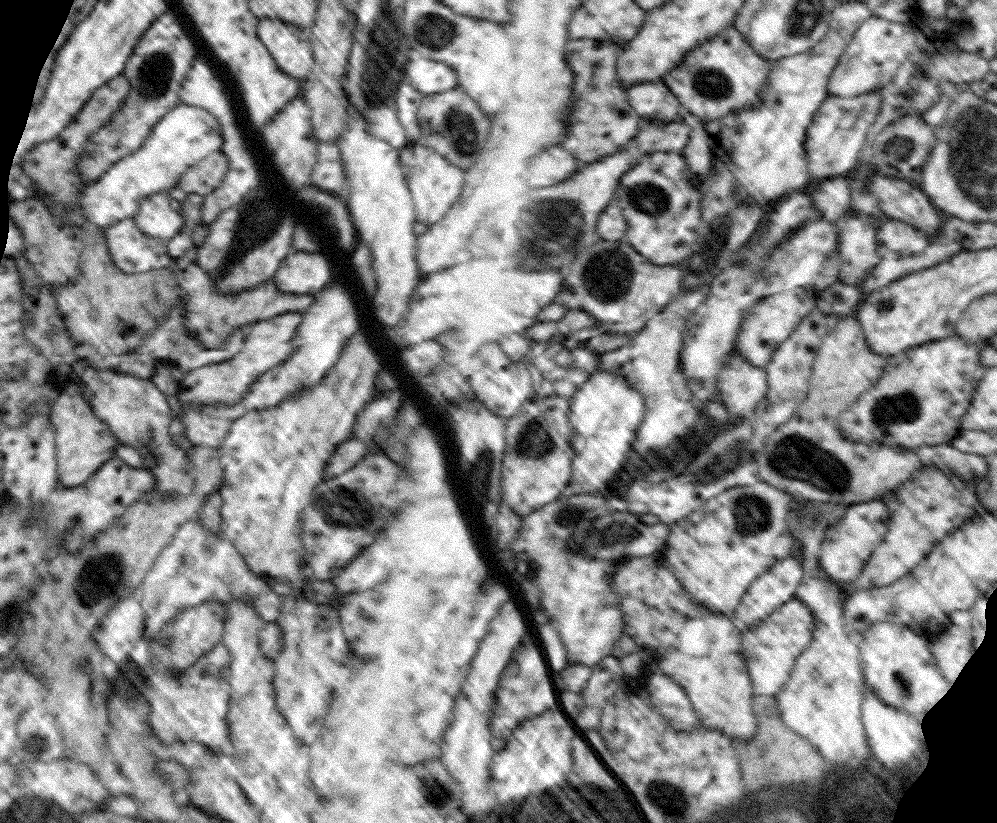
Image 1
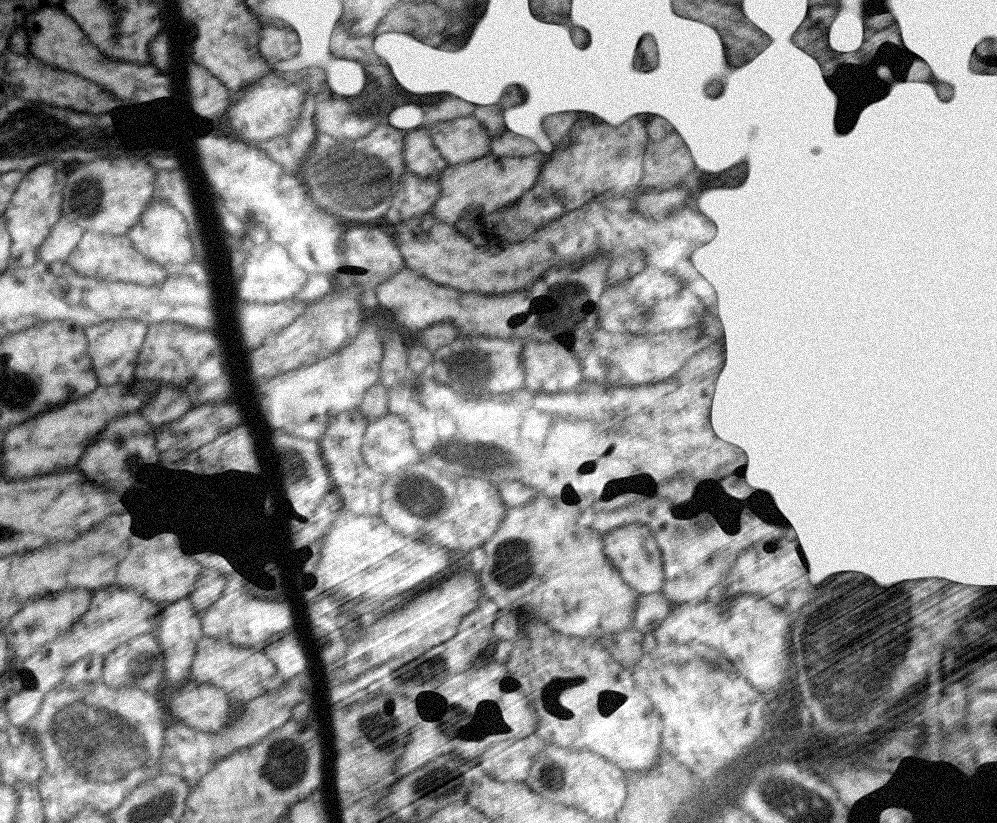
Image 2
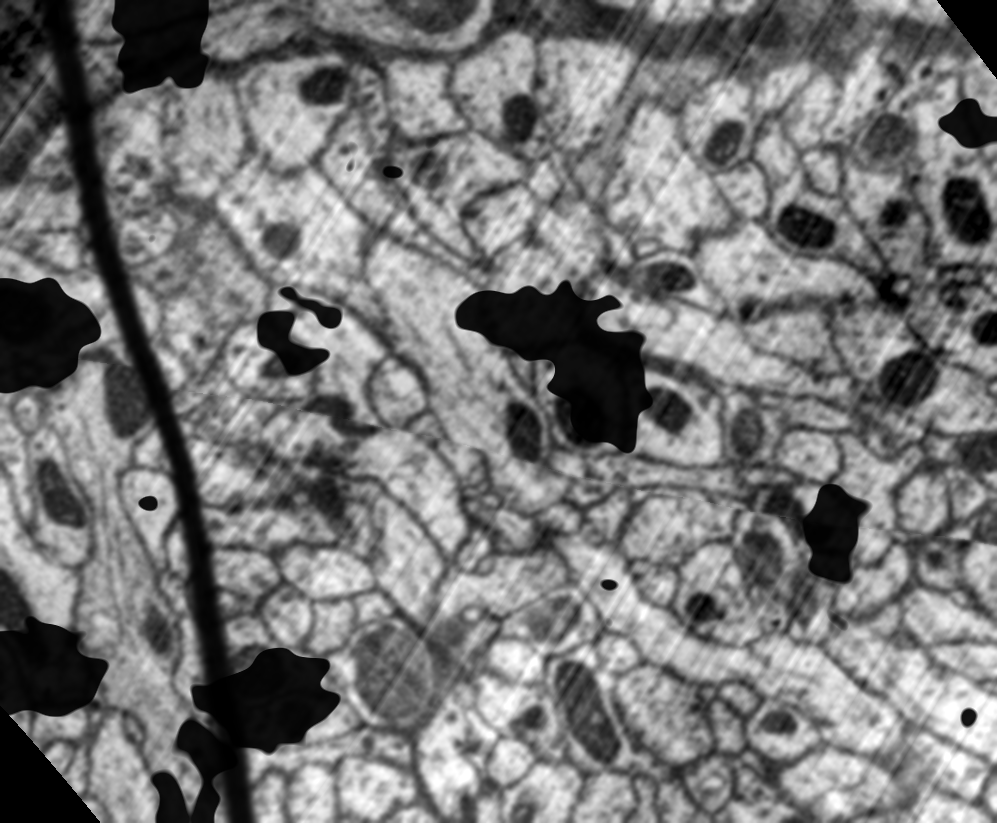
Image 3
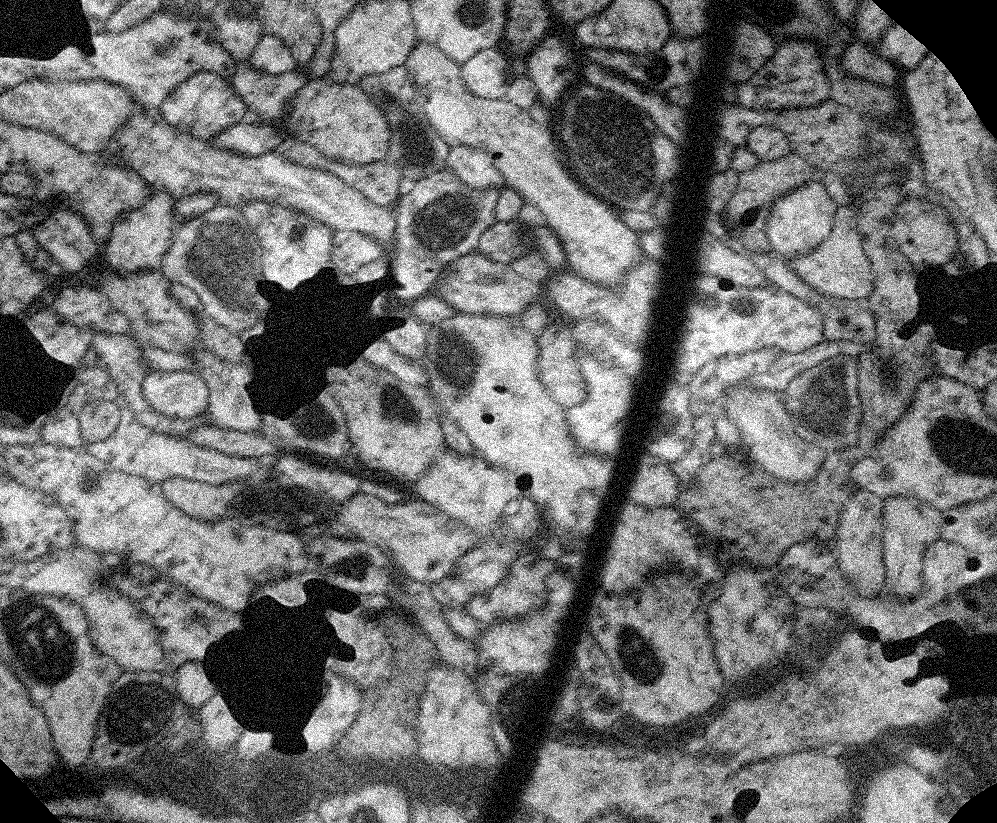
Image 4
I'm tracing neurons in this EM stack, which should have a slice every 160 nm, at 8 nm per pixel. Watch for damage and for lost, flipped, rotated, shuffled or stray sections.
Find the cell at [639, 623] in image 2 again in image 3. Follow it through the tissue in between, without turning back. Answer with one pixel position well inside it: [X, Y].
[542, 179]

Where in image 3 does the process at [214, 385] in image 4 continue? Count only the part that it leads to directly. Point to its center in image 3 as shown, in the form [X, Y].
[751, 434]

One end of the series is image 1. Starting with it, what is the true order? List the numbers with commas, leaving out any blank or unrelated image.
1, 2, 3, 4

